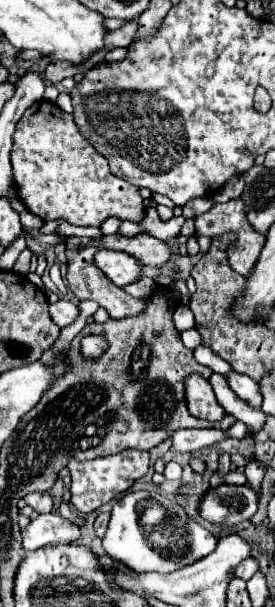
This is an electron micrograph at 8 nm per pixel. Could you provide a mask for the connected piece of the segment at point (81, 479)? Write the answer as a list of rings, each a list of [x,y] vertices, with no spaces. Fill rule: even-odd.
[[[126,449],[124,453],[112,455],[112,457],[100,457],[100,459],[92,459],[92,461],[76,461],[70,459],[68,463],[68,471],[70,471],[70,493],[72,493],[72,507],[82,513],[88,515],[92,511],[96,511],[98,507],[106,505],[108,501],[112,501],[114,497],[118,497],[120,493],[128,491],[134,481],[138,481],[140,477],[146,475],[150,467],[150,453],[148,451],[140,451],[140,449]]]

